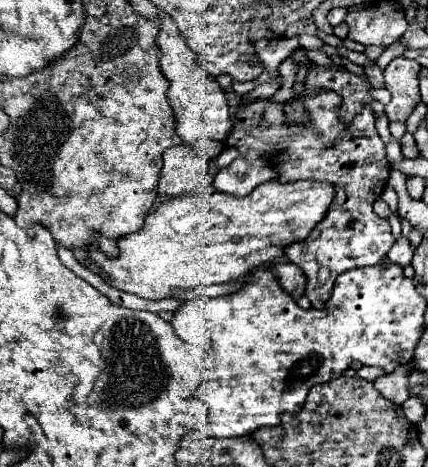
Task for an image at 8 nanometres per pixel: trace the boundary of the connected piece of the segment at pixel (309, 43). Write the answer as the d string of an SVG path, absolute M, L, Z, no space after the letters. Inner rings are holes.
M300 35L300 45L304 49L310 49L310 51L322 51L324 49L324 41L316 35Z

